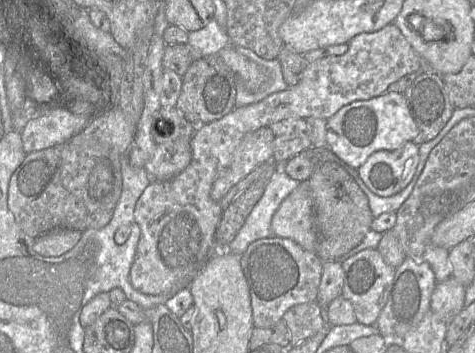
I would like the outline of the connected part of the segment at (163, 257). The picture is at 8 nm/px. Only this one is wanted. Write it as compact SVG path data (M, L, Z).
M394 24L375 32L356 35L348 45L348 51L341 56L330 55L309 64L296 85L288 86L286 90L273 93L257 103L234 108L223 118L196 127L190 141L192 159L188 167L169 180L152 180L136 203L134 219L140 227L140 239L129 275L136 290L158 295L189 287L193 278L214 255L214 238L223 209L219 202L211 198L211 188L221 170L229 165L235 149L247 133L287 119L318 117L328 120L343 106L382 95L403 76L422 70L422 58Z

